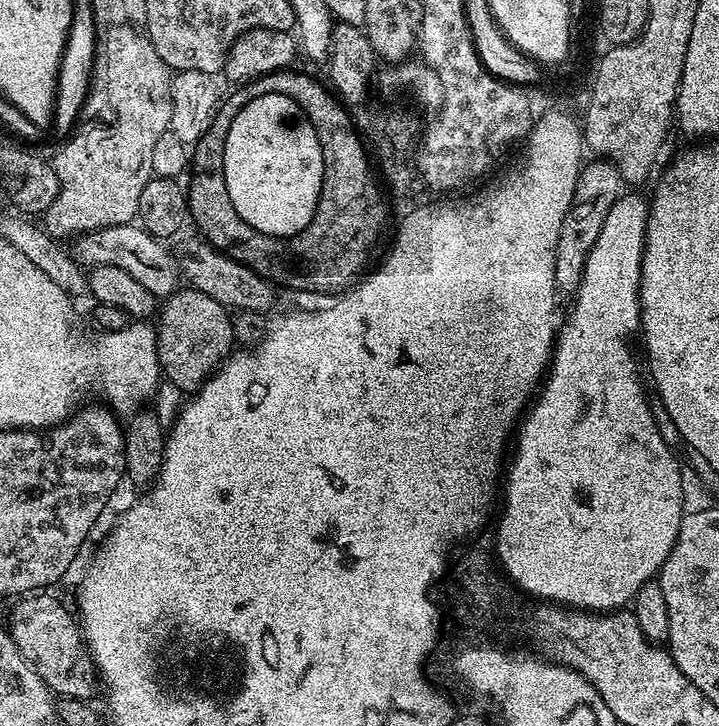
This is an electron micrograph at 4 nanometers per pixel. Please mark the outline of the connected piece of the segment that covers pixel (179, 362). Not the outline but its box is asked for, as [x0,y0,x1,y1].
[156,286,234,394]

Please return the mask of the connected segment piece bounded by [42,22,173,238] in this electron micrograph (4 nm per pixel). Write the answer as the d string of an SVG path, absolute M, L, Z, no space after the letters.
M119 23L105 36L103 33L94 64L94 79L78 117L80 125L54 156L60 189L58 198L54 198L47 212L43 213L42 224L55 238L75 238L82 232L133 223L140 210L142 190L146 190L146 182L153 179L154 146L158 138L169 131L172 122L173 73L164 65L162 58L158 58L158 50L154 50L152 41L143 31L135 32L131 23Z

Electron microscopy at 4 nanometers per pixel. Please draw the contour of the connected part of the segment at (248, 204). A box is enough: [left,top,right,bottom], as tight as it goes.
[224,94,324,236]

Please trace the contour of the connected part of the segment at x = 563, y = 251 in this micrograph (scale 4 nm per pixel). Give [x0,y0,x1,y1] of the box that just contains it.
[554,158,622,293]

